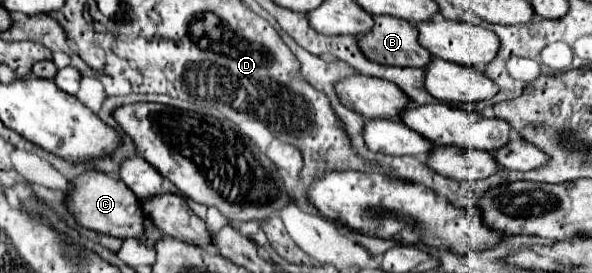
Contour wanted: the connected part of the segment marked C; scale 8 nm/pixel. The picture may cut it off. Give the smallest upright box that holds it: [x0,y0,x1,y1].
[69,172,145,238]

